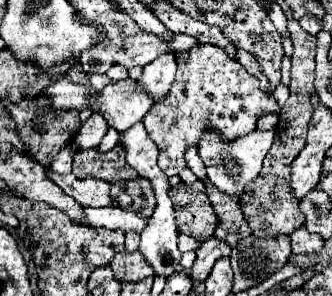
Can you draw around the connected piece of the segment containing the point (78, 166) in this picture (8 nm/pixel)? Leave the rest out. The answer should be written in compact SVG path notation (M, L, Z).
M114 146L106 154L100 154L96 148L78 150L74 156L72 172L80 178L94 176L100 180L110 180L112 184L118 180L136 180L138 178L136 168L128 166L128 162L124 160L124 150L118 146Z

